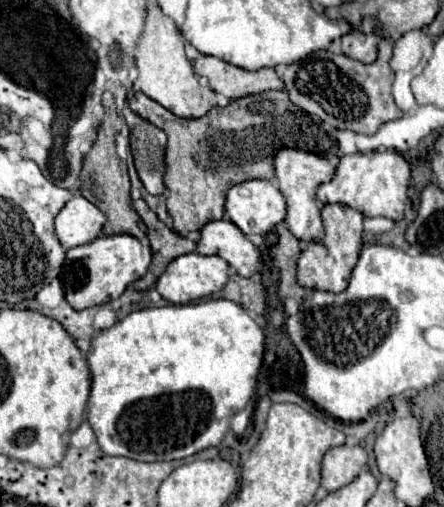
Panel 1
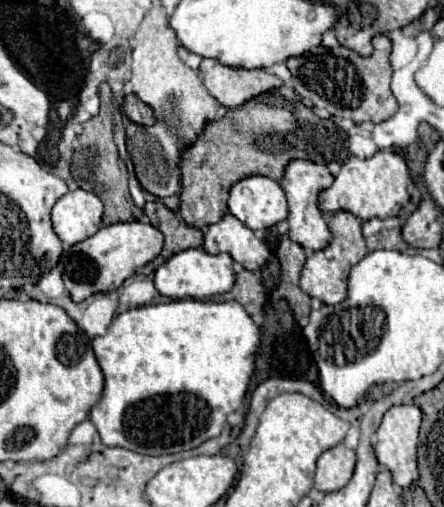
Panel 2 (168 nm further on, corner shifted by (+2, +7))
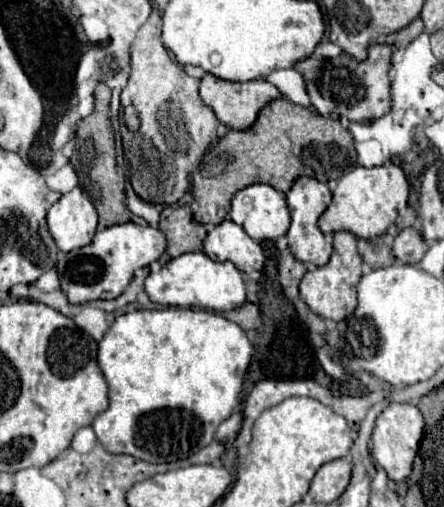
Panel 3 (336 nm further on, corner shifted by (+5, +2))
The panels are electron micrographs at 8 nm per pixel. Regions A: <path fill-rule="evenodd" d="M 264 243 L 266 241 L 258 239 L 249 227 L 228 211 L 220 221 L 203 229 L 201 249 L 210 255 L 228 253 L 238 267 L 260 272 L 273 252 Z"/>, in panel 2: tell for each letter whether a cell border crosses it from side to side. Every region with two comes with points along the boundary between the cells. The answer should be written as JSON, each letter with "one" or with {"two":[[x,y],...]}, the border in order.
{"A":"one"}

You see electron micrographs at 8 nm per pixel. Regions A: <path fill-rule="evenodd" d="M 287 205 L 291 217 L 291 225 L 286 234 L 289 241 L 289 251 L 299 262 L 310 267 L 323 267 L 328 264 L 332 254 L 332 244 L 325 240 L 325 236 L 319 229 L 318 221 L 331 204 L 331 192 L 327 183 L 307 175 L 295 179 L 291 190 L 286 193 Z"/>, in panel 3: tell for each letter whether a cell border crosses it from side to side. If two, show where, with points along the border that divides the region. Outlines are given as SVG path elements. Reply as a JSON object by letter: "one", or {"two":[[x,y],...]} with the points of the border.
{"A":"one"}

